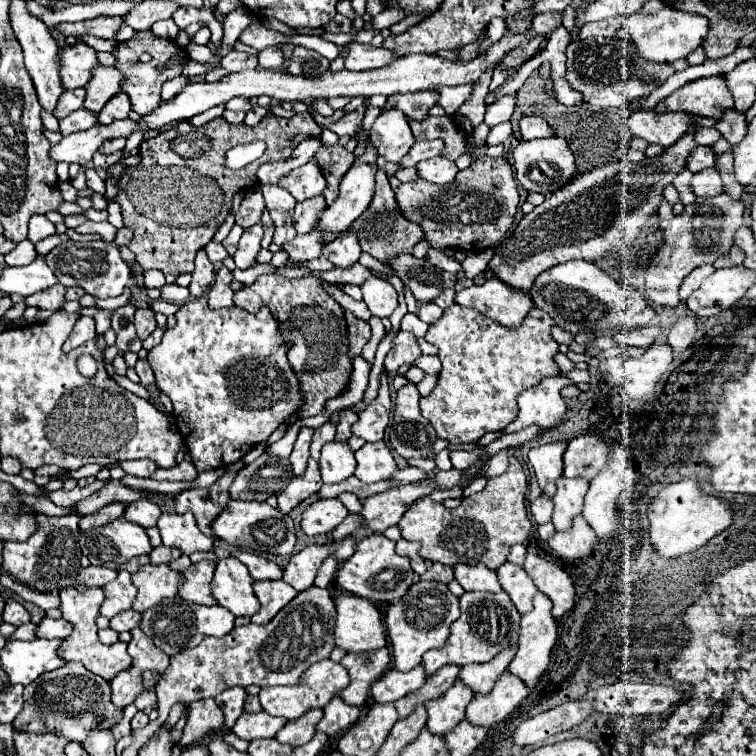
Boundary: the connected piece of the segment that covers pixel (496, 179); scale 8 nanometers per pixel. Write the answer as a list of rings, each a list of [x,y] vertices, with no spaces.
[[[479,157],[467,169],[459,171],[451,185],[435,185],[425,179],[403,183],[395,191],[405,217],[419,223],[425,239],[433,247],[451,247],[461,251],[481,251],[497,245],[513,225],[519,193],[513,169],[503,157]]]

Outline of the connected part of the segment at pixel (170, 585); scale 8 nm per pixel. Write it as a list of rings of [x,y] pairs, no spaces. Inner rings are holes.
[[[143,565],[135,575],[133,583],[139,589],[137,599],[133,603],[133,609],[143,613],[155,605],[159,605],[163,599],[173,599],[179,593],[179,587],[183,583],[183,575],[169,565]]]

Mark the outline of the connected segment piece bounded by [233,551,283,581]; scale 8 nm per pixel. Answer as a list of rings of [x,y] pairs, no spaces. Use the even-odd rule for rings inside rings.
[[[237,551],[233,553],[241,563],[245,563],[249,567],[249,573],[253,579],[257,581],[277,581],[277,579],[283,579],[283,569],[265,559],[265,557],[259,557],[259,555],[253,555],[249,551]]]

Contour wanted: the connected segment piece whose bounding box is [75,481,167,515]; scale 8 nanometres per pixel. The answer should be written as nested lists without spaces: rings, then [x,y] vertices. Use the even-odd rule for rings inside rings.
[[[113,481],[113,483],[107,485],[105,489],[93,493],[91,497],[87,497],[87,499],[83,499],[83,501],[79,501],[79,503],[75,505],[75,509],[79,511],[79,515],[91,515],[91,513],[103,509],[103,507],[109,505],[109,503],[123,503],[123,505],[127,505],[127,503],[133,503],[135,499],[141,499],[141,497],[151,499],[151,501],[155,501],[157,505],[165,505],[165,503],[167,503],[165,495],[161,495],[161,493],[139,491],[139,489],[133,489],[133,487],[123,485],[121,481]]]

